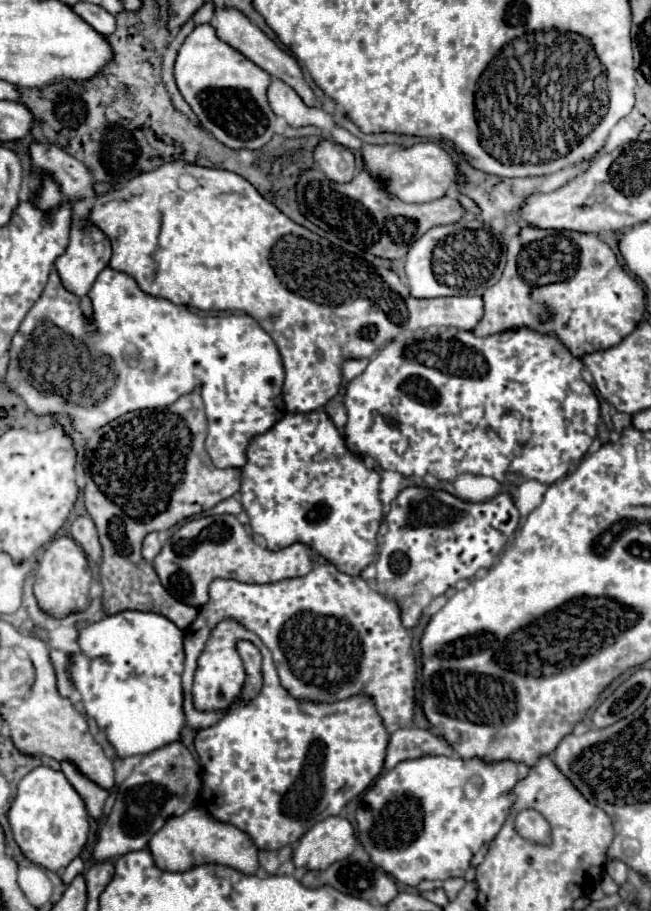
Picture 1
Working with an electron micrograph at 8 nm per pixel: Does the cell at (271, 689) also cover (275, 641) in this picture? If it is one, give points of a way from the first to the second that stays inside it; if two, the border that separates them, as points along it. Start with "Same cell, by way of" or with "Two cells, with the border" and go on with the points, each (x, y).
Two cells, with the border (250, 630), (256, 633), (264, 642), (264, 645), (271, 651), (279, 680), (284, 689), (287, 689), (288, 693), (298, 698)

